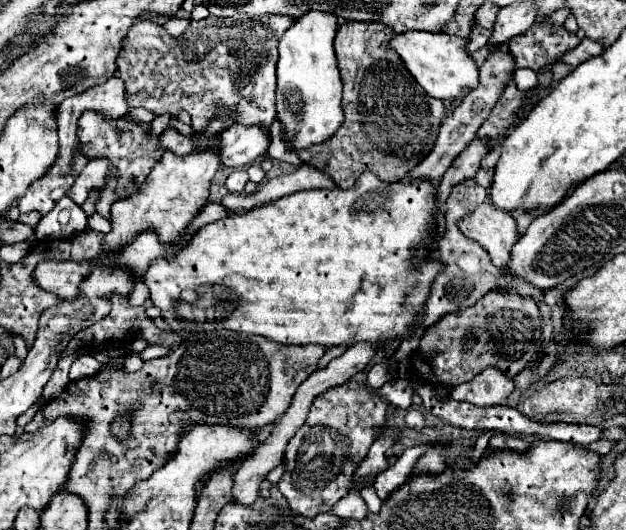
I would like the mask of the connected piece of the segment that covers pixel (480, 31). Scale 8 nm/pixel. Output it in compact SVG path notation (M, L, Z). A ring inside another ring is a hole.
M476 25L476 27L472 29L472 35L470 35L470 47L468 47L468 53L474 53L476 49L488 45L490 35L492 35L492 29L484 29L484 27Z

